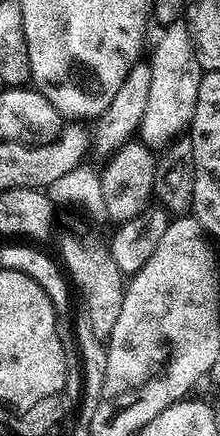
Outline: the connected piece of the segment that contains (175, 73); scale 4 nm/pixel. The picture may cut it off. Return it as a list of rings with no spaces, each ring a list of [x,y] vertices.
[[[184,24],[167,27],[150,57],[150,97],[138,131],[139,141],[153,152],[163,151],[191,127],[202,71]]]

